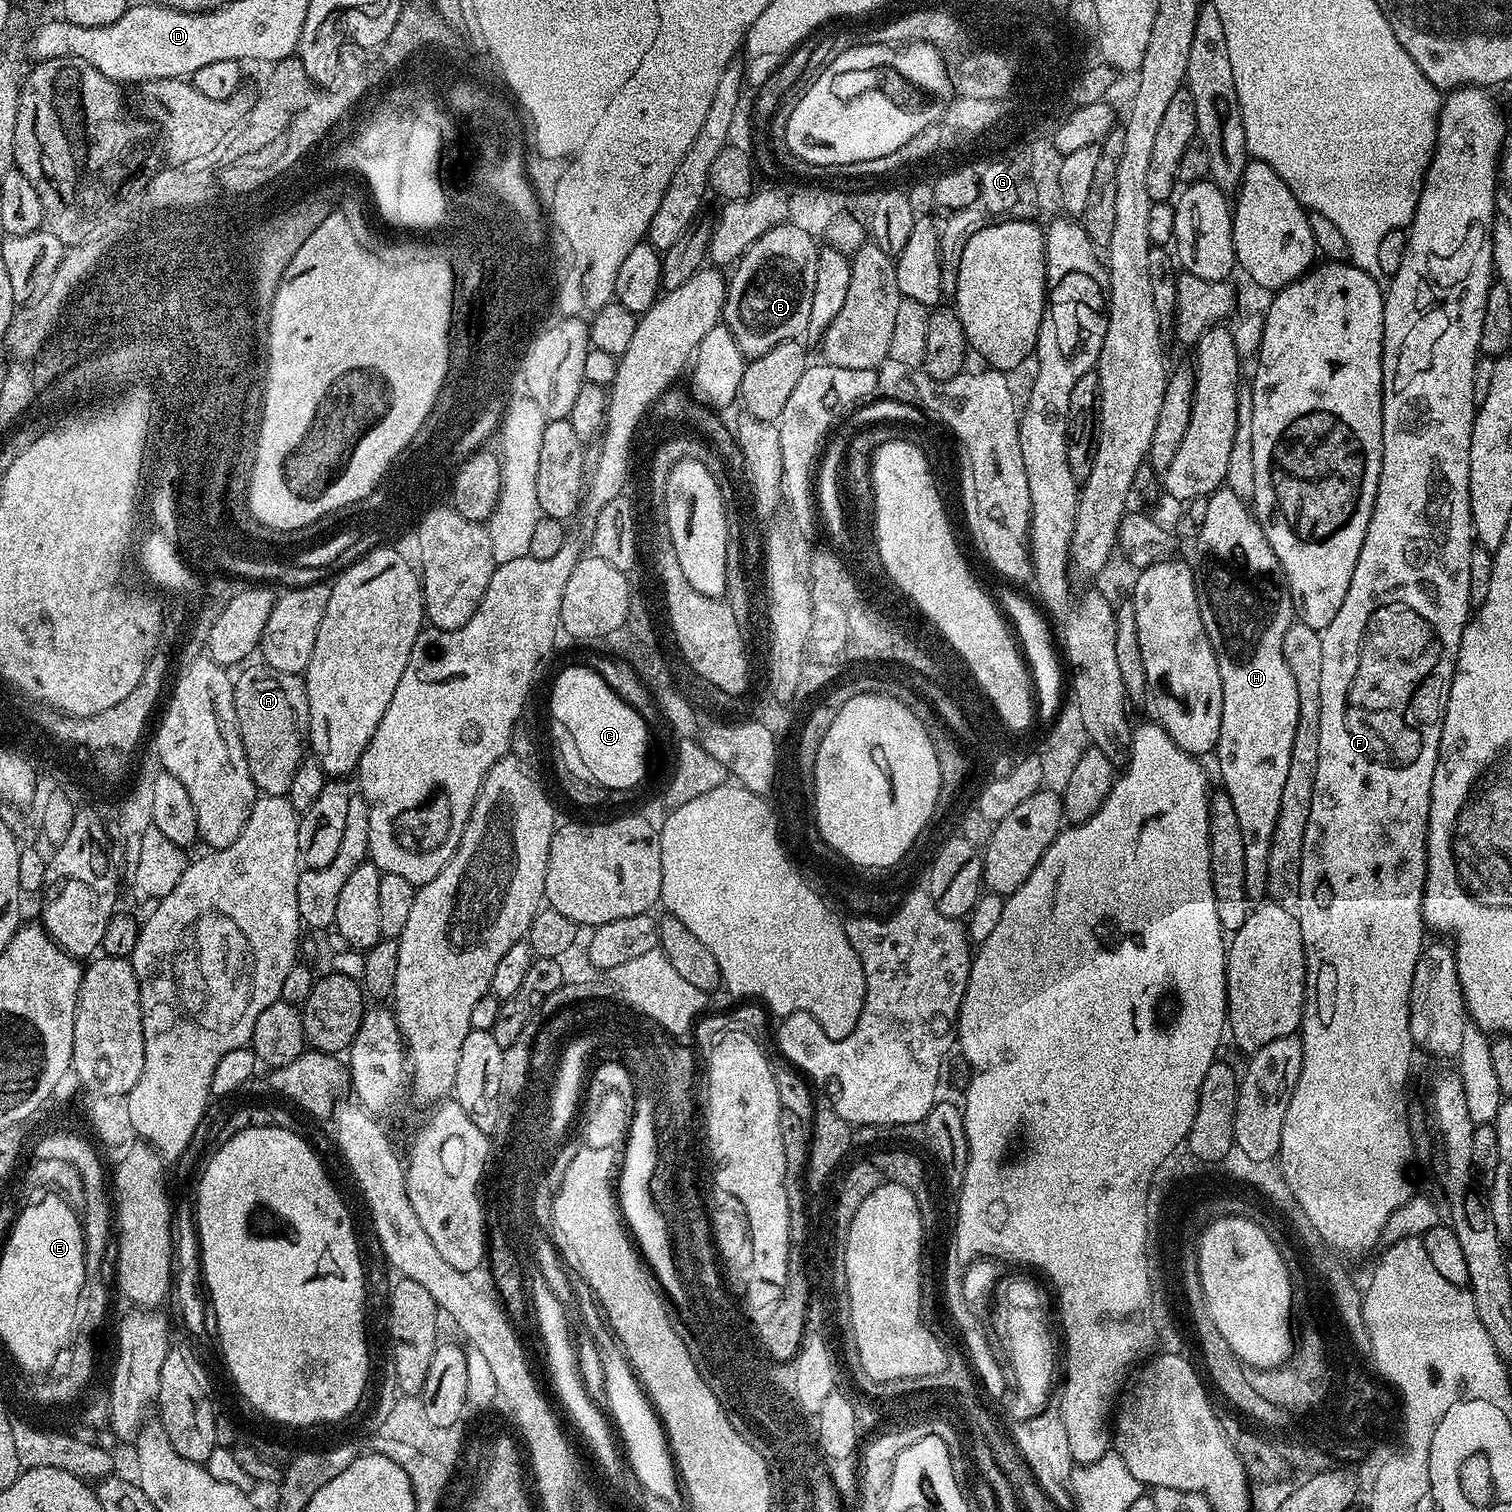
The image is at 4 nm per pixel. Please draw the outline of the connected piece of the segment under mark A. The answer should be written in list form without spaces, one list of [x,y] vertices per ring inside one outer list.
[[[257,662],[235,677],[234,710],[246,766],[257,789],[266,796],[287,796],[298,766],[306,759],[308,738],[308,699],[303,675],[286,674]]]

